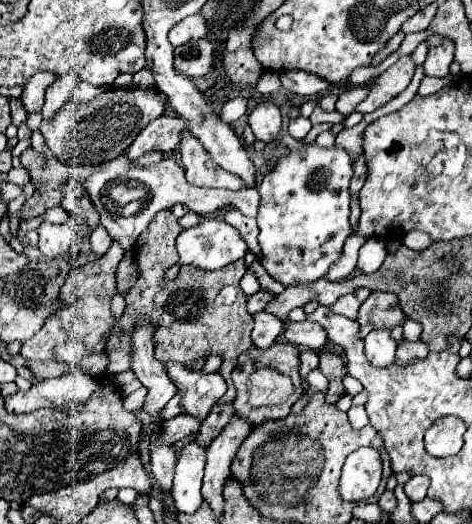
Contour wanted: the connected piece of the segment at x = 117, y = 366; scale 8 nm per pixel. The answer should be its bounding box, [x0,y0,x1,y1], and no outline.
[105,209,254,403]

